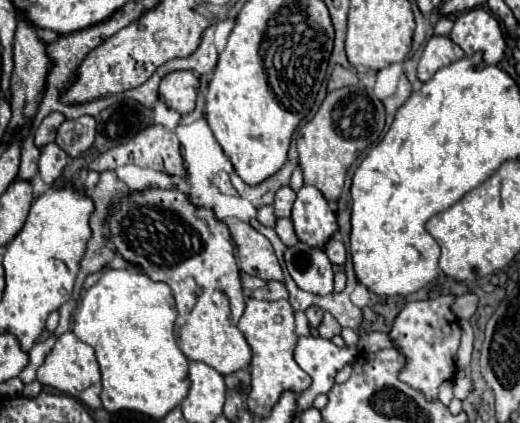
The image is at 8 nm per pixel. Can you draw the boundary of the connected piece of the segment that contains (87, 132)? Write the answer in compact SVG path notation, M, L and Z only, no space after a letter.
M84 115L78 119L68 119L58 127L56 145L70 157L78 157L94 143L94 133L96 133L94 117Z

